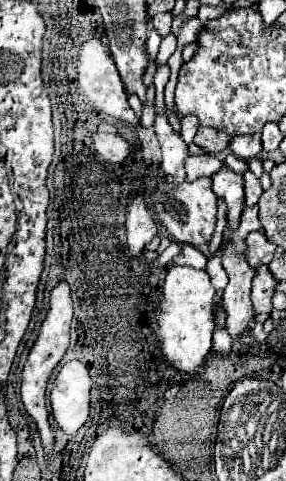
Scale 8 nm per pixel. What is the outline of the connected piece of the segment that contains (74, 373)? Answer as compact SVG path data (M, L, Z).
M67 361L51 387L51 413L55 423L69 435L77 433L89 415L89 371L79 361Z

